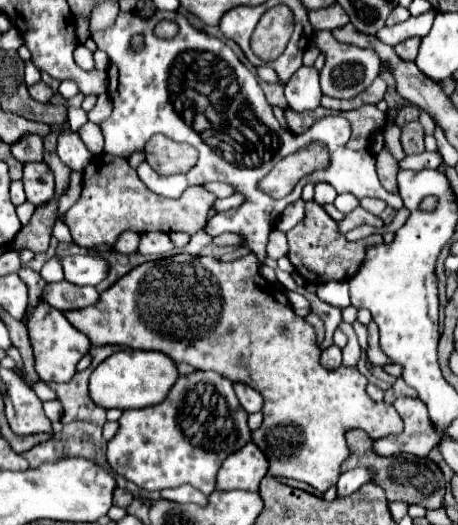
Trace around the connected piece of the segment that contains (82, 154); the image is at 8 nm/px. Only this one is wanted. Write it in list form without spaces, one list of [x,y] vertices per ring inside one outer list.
[[[62,128],[62,132],[58,134],[56,152],[58,152],[60,160],[76,172],[82,172],[86,168],[86,164],[92,160],[92,152],[84,146],[80,136],[70,128]]]

